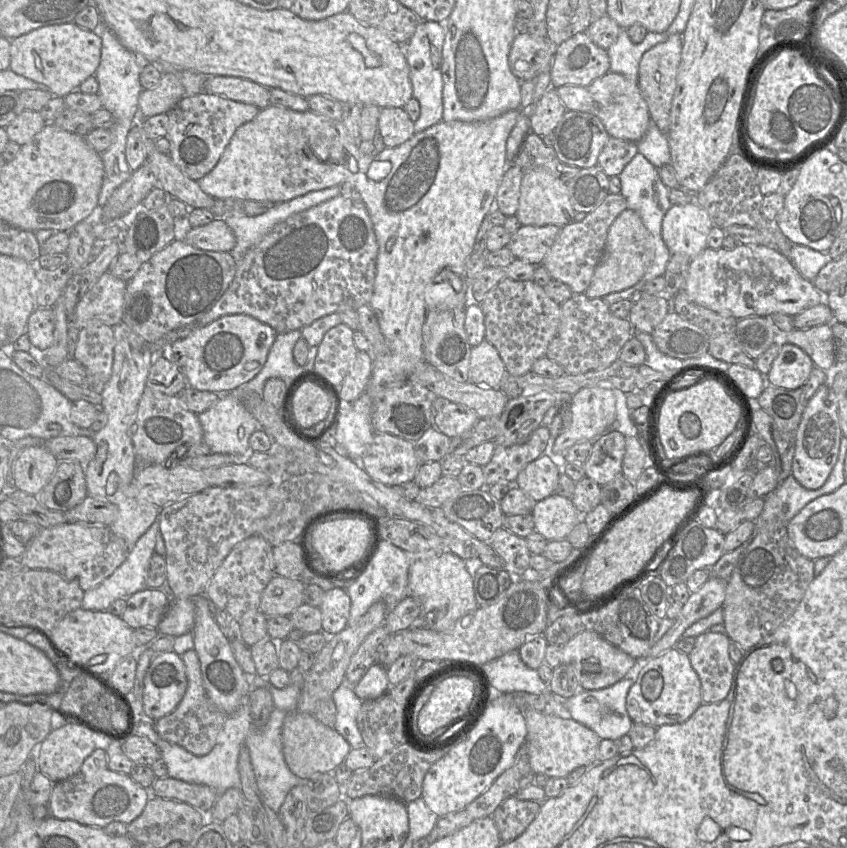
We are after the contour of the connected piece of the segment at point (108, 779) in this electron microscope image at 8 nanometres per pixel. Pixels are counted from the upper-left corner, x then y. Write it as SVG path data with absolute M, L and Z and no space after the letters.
M98 748L75 775L54 783L49 800L50 816L99 828L105 828L113 821L128 825L143 812L150 797L150 790L133 781L129 774L110 770L107 752Z

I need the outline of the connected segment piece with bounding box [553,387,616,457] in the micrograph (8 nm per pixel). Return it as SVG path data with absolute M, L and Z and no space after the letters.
M585 387L573 394L571 397L564 399L563 406L570 408L571 423L556 438L553 445L553 453L563 455L573 445L583 441L594 441L604 434L616 419L616 398L611 389L600 387Z

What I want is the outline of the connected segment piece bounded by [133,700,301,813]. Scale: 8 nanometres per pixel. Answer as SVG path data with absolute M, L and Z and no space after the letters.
M246 700L234 714L226 716L214 748L203 756L193 755L183 747L162 739L154 728L155 720L146 716L140 723L134 725L133 735L145 736L156 745L161 753L162 761L167 767L169 777L189 783L204 784L213 787L218 793L232 787L240 788L238 757L240 750L244 746L247 747L257 785L267 805L278 813L288 792L296 785L301 784L301 778L290 771L283 754L282 727L287 713L274 708L267 723L258 728L251 718L250 708Z

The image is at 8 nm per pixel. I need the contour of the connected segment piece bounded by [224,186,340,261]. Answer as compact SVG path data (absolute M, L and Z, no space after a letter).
M333 186L275 204L257 216L231 215L226 217L224 221L233 231L236 239L236 244L229 253L236 261L239 261L250 247L258 243L278 223L293 214L338 196L340 196L339 188Z

